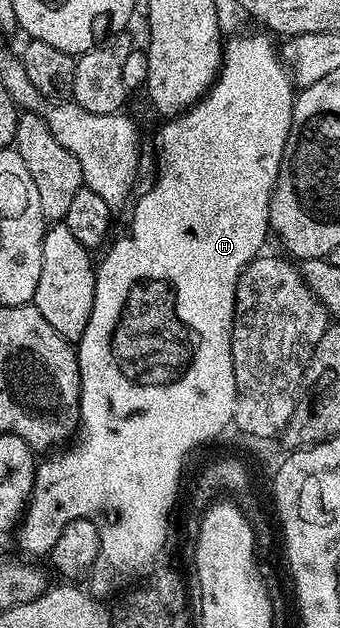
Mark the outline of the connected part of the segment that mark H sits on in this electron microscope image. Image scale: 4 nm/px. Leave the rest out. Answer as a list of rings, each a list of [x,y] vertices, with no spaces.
[[[261,32],[262,34],[246,34],[243,38],[234,38],[225,43],[224,46],[224,61],[222,63],[221,70],[218,71],[218,78],[214,81],[214,85],[210,87],[210,90],[205,94],[200,101],[194,106],[189,106],[183,114],[173,115],[169,120],[162,126],[162,131],[158,134],[158,146],[162,149],[162,167],[158,170],[158,179],[154,182],[154,187],[139,200],[134,206],[134,215],[130,218],[130,234],[126,234],[106,255],[103,256],[102,262],[97,263],[96,273],[94,275],[94,299],[92,300],[92,316],[88,320],[88,328],[84,328],[84,336],[76,343],[76,353],[78,356],[78,371],[80,372],[80,400],[78,401],[78,420],[80,423],[80,433],[77,435],[76,441],[69,447],[71,448],[67,454],[55,453],[53,456],[46,456],[46,458],[37,463],[36,469],[34,471],[34,487],[30,493],[30,501],[23,513],[22,521],[17,527],[16,535],[18,534],[18,546],[23,555],[26,556],[38,556],[34,554],[42,554],[42,556],[49,555],[51,548],[56,544],[56,540],[60,540],[60,532],[64,532],[64,528],[72,520],[88,520],[92,524],[96,524],[96,528],[100,532],[100,540],[102,541],[102,552],[96,556],[96,564],[92,571],[92,578],[98,581],[98,586],[102,590],[107,590],[108,593],[114,594],[117,590],[119,592],[125,591],[127,588],[133,587],[138,581],[137,578],[142,578],[150,569],[152,571],[159,565],[160,559],[163,557],[162,549],[166,546],[166,533],[170,530],[170,509],[174,506],[174,501],[178,498],[178,477],[182,474],[182,461],[186,458],[186,453],[189,450],[194,450],[197,448],[201,442],[206,442],[209,438],[214,438],[222,429],[227,425],[228,427],[233,423],[234,420],[234,409],[236,408],[236,376],[234,375],[234,369],[232,368],[232,340],[230,339],[230,333],[234,327],[234,301],[236,300],[236,284],[238,283],[238,278],[244,272],[244,268],[252,261],[254,258],[259,257],[263,253],[262,245],[266,242],[266,234],[271,233],[270,228],[270,201],[272,200],[272,192],[274,191],[274,185],[278,179],[278,173],[280,172],[280,164],[282,163],[282,157],[286,151],[286,141],[290,135],[290,129],[292,128],[292,116],[294,115],[294,99],[296,97],[296,86],[292,81],[291,71],[288,69],[287,63],[283,61],[280,57],[279,51],[276,46],[270,43],[271,35],[266,32]]]

